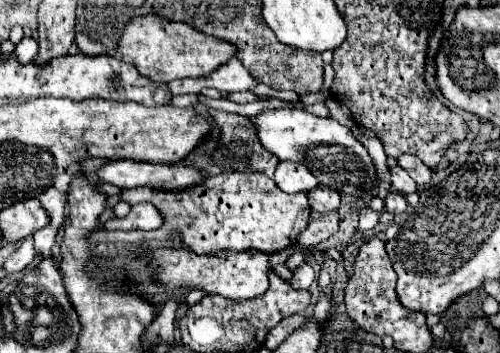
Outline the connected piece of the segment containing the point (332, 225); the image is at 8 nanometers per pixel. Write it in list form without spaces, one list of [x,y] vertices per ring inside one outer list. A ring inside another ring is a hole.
[[[313,212],[307,230],[303,230],[303,232],[299,234],[299,240],[297,240],[297,242],[299,242],[301,246],[313,250],[317,244],[321,244],[321,242],[327,240],[331,234],[337,232],[337,224],[339,224],[337,212],[333,212],[333,214],[317,214],[317,212]]]

